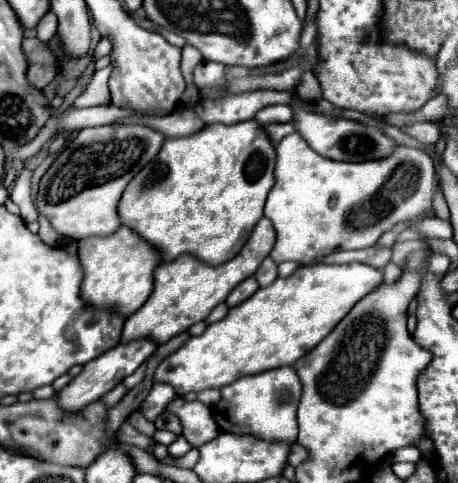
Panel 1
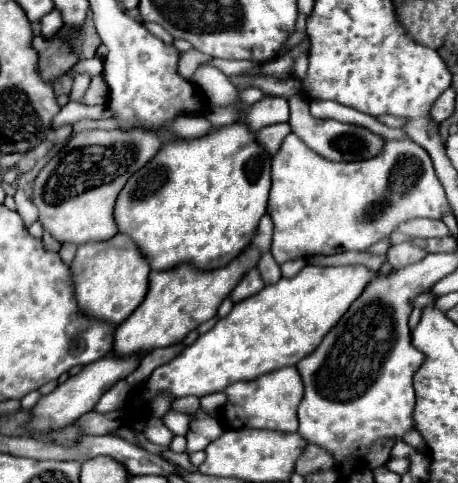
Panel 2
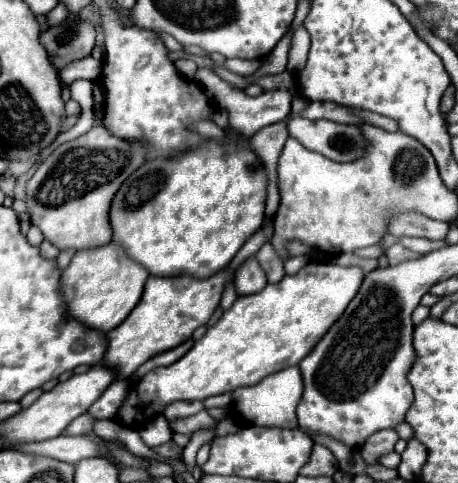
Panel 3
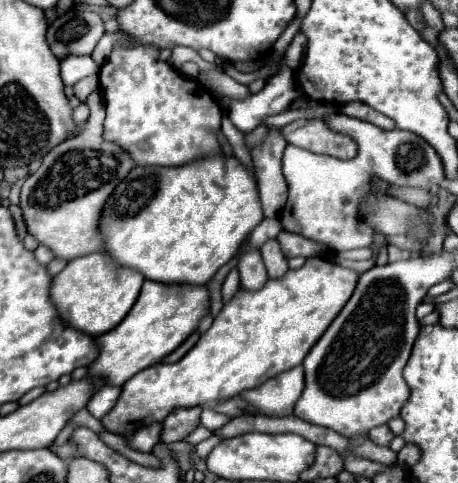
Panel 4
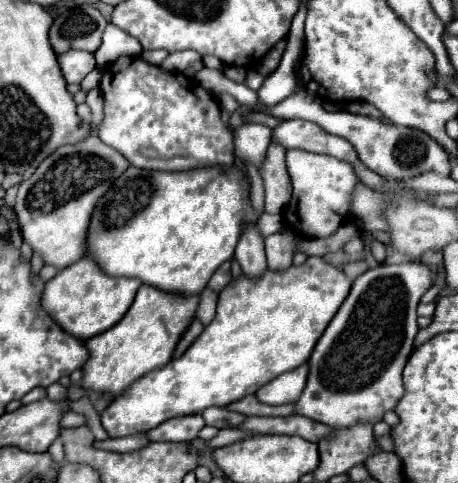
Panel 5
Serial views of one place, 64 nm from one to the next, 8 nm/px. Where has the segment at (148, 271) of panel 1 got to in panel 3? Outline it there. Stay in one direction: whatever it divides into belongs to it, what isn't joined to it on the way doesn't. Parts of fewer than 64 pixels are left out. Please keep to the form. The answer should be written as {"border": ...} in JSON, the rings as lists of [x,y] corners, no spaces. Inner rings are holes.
{"border":[[[110,242],[106,246],[86,248],[74,254],[70,266],[62,272],[62,294],[68,302],[70,316],[80,320],[88,328],[110,332],[112,328],[122,324],[138,304],[146,278],[148,270],[142,264],[134,262],[120,244]]]}

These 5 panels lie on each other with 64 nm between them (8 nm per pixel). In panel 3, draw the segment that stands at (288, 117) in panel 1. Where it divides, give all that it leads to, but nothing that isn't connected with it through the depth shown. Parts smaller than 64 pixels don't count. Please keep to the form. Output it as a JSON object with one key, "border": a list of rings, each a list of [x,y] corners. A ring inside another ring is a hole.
{"border":[[[198,68],[196,76],[194,76],[194,82],[198,82],[202,86],[202,90],[206,92],[206,96],[218,108],[228,110],[228,114],[230,114],[230,126],[234,130],[242,132],[246,138],[252,138],[264,126],[270,126],[270,124],[286,120],[288,114],[290,114],[290,102],[292,102],[294,94],[288,92],[288,90],[270,90],[270,92],[262,92],[256,98],[250,98],[242,90],[238,90],[238,88],[230,86],[228,82],[224,82],[212,68]]]}

